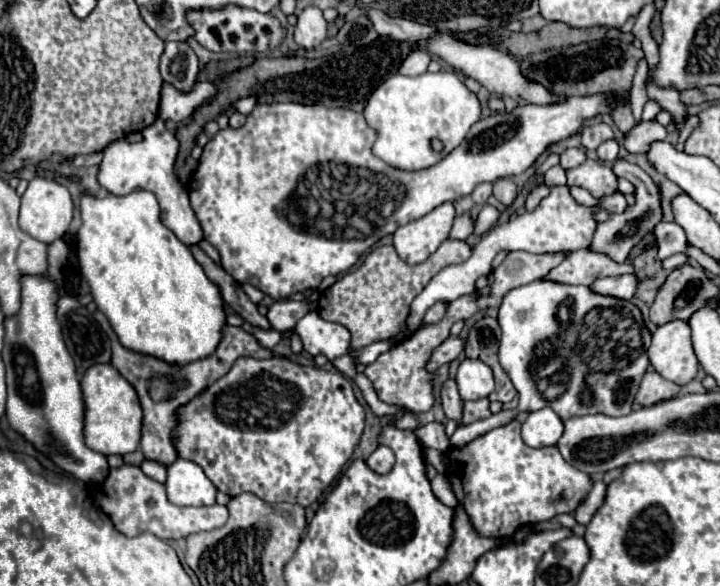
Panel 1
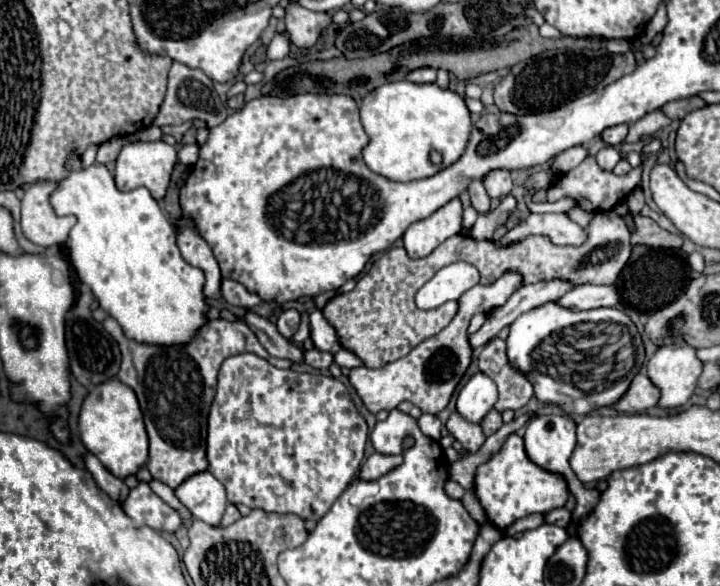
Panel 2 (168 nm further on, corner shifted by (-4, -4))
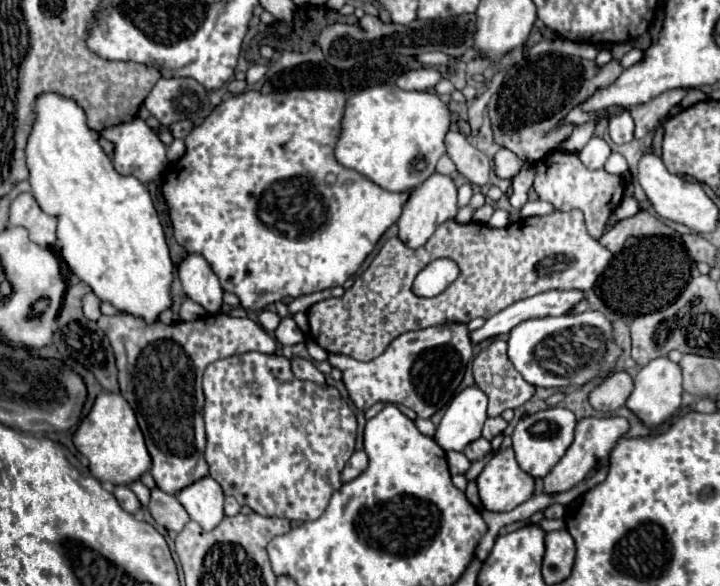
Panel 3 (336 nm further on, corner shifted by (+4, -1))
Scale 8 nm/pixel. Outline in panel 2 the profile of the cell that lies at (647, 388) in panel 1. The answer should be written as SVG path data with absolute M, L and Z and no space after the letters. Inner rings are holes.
M637 373L625 391L621 399L617 399L611 407L621 413L643 413L651 407L655 407L655 401L659 399L659 389L651 385L649 377L643 373Z

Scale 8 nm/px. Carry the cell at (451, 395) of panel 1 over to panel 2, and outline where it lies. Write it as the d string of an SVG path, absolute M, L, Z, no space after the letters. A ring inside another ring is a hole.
M453 413L445 425L449 429L449 433L469 451L475 453L483 443L485 443L485 435L481 431L479 425L471 425L469 421L463 421L463 417L459 417L459 413Z

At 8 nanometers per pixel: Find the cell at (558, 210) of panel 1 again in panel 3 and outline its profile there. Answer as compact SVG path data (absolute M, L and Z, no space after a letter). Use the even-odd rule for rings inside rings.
M439 258L427 264L413 282L413 294L419 298L439 296L447 286L459 278L459 266L449 258Z

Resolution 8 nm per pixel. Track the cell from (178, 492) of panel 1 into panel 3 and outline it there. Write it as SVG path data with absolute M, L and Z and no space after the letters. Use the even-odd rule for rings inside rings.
M211 476L185 486L175 496L183 504L191 520L199 522L203 530L213 530L225 516L221 486Z

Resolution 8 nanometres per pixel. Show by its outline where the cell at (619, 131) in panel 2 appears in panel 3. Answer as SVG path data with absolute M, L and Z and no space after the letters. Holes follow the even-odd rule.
M627 110L609 118L609 136L615 144L625 144L633 140L633 118Z

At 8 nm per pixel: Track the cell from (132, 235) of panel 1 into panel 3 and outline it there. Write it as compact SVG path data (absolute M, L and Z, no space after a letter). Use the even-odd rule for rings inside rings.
M43 94L37 100L35 112L37 118L27 140L27 168L31 172L29 182L41 210L59 222L57 240L63 260L71 272L95 292L99 300L115 306L119 314L135 314L135 318L159 322L159 314L173 306L171 284L177 268L169 256L163 226L149 190L137 178L115 172L109 156L99 146L99 134L87 128L85 114L77 102L59 94Z

